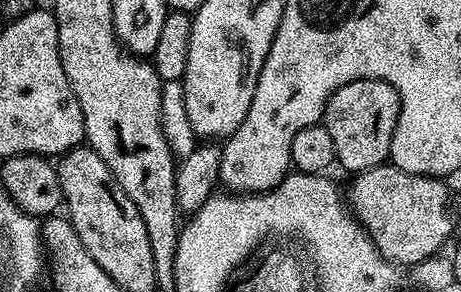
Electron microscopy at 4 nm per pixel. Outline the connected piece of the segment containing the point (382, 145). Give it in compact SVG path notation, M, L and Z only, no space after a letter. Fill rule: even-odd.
M354 80L334 91L328 97L322 125L334 140L337 163L351 172L385 165L392 152L392 137L399 115L398 92L382 80Z

